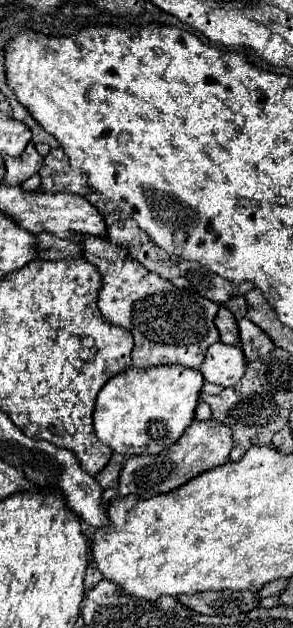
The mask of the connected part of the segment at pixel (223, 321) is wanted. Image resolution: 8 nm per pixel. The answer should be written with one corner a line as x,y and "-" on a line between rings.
220,308
214,324
216,324
216,328
220,332
220,340
224,344
232,344
232,346
238,344
238,324
236,324
236,318
232,316
230,310

